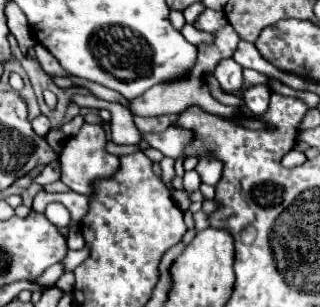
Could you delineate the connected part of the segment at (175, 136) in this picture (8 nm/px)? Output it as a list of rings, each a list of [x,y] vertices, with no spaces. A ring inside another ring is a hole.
[[[168,127],[164,133],[156,133],[156,135],[144,135],[142,137],[150,147],[158,149],[162,155],[166,157],[182,157],[182,149],[192,141],[192,133],[178,129],[178,127]]]

